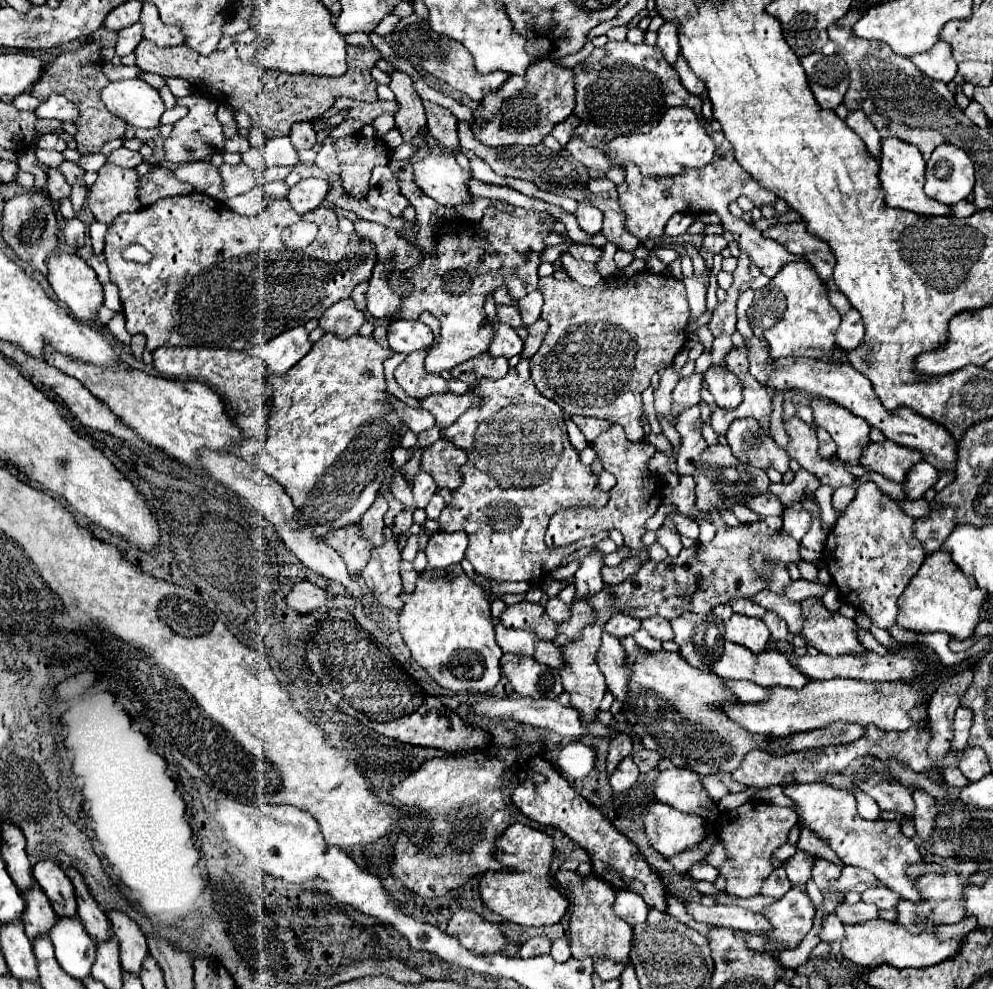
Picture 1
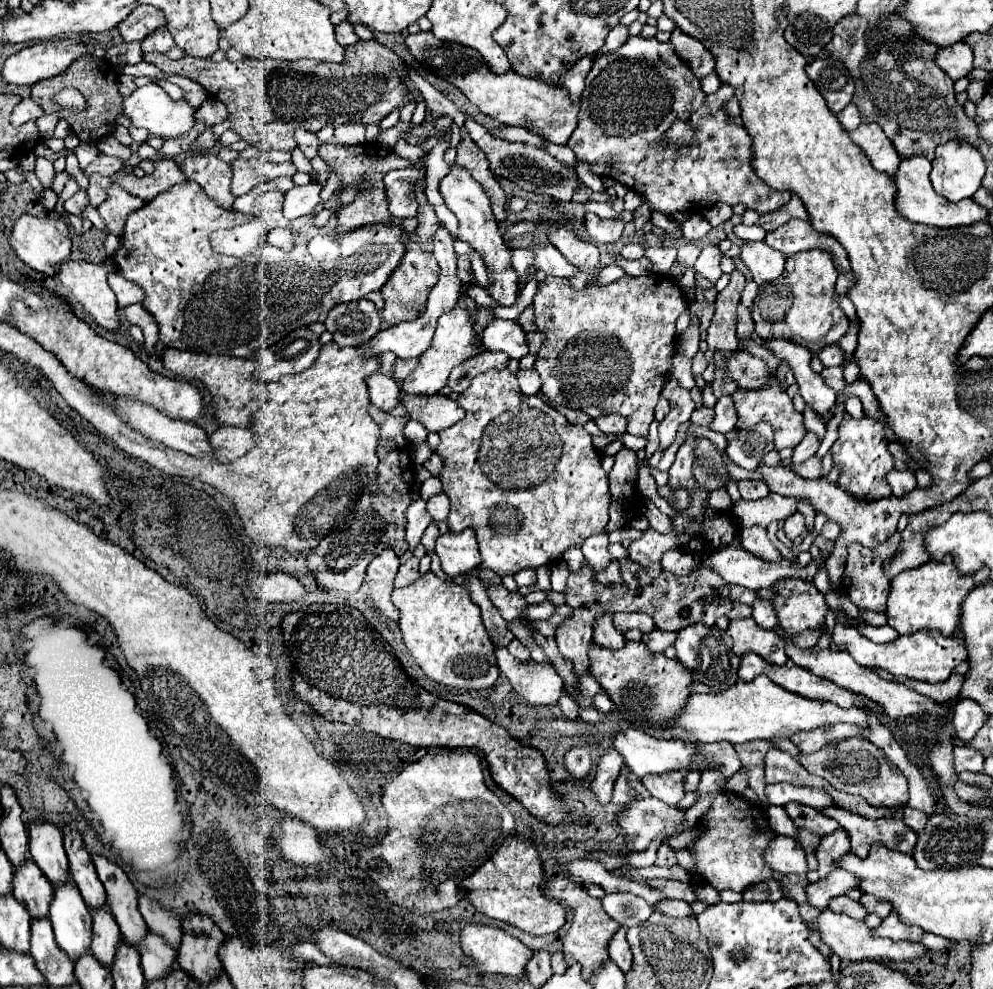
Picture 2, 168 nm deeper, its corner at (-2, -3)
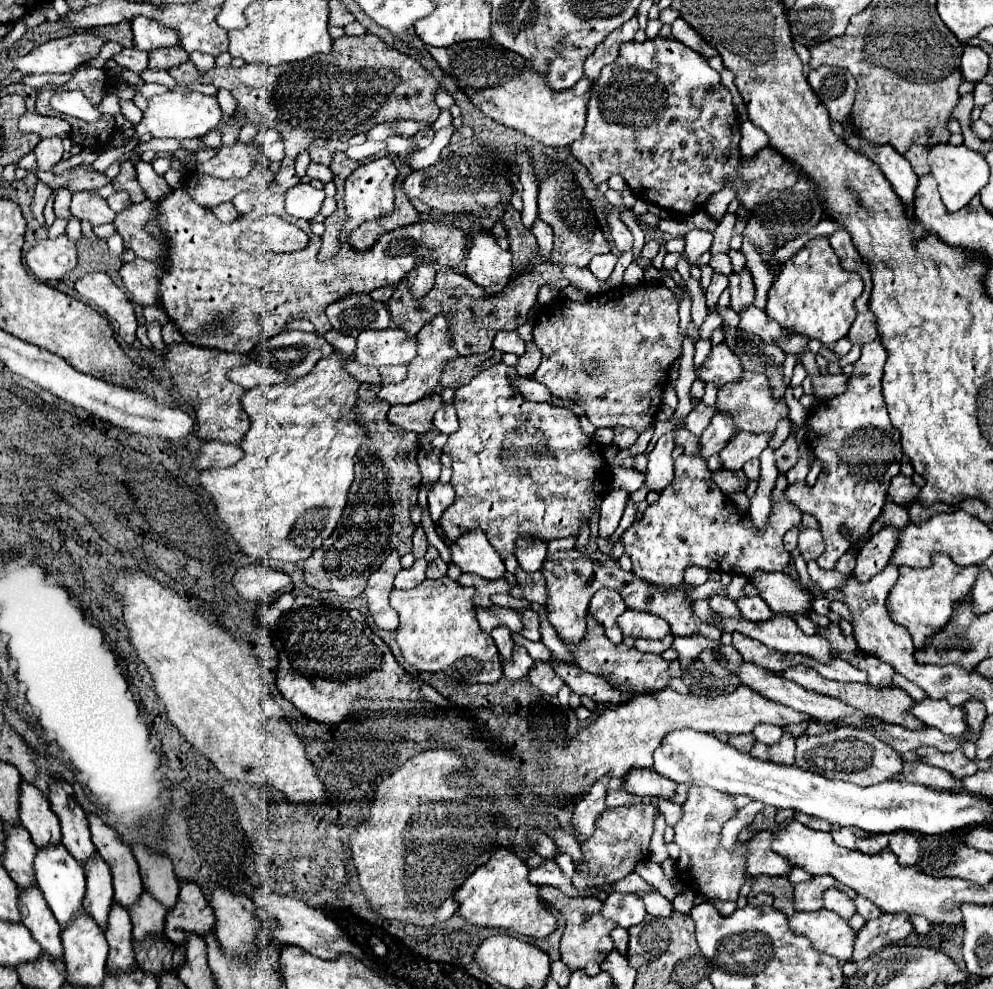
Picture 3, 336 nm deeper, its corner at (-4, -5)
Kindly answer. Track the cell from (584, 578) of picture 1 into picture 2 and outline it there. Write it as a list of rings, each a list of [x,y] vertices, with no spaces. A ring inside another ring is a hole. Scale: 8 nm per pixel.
[[[598,534],[598,536],[592,536],[584,542],[582,546],[582,552],[588,560],[588,566],[594,570],[594,572],[602,572],[608,568],[608,564],[612,562],[612,556],[608,552],[608,534]]]

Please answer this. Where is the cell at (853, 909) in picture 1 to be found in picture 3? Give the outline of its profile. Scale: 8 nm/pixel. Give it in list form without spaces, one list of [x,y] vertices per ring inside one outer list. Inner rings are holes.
[[[828,888],[824,892],[824,906],[832,912],[836,912],[838,916],[842,916],[844,920],[852,918],[856,914],[856,908],[854,908],[854,900],[848,898],[844,892],[840,892],[838,888]]]

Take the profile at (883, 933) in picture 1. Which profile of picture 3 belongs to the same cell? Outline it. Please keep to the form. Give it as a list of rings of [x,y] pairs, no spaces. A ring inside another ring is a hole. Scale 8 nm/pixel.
[[[820,908],[816,912],[794,912],[788,926],[796,936],[806,936],[816,952],[830,954],[842,962],[850,960],[856,932],[836,912]]]

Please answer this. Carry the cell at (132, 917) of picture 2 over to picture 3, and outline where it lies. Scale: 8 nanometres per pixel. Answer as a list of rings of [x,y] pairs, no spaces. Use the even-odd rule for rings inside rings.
[[[88,814],[92,842],[100,856],[106,860],[112,872],[114,884],[114,902],[130,908],[134,900],[142,894],[142,878],[138,874],[138,864],[128,844],[120,840],[120,834],[102,822],[100,816]]]

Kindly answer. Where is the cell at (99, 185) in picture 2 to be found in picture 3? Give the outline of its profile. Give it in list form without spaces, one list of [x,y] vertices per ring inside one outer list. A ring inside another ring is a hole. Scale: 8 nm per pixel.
[[[116,192],[114,196],[110,196],[108,198],[108,204],[110,204],[110,208],[114,210],[114,212],[122,212],[122,210],[126,210],[126,208],[130,208],[130,196],[126,194],[126,192]]]

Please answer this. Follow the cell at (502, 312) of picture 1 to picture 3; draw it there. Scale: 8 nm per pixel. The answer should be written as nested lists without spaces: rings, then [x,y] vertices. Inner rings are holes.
[[[472,232],[464,274],[484,288],[486,296],[502,292],[512,278],[510,252],[502,250],[492,234]]]

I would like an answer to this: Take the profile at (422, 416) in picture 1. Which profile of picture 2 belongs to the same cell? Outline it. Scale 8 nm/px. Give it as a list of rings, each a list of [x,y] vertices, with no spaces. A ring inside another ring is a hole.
[[[376,372],[366,382],[368,382],[368,390],[370,390],[370,402],[376,408],[380,408],[384,412],[390,412],[390,410],[394,410],[396,406],[402,404],[398,400],[400,398],[400,388],[390,376],[384,376],[384,374]]]

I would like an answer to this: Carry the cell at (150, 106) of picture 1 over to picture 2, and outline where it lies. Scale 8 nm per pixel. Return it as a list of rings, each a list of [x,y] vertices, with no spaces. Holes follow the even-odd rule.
[[[148,84],[148,86],[136,88],[136,92],[132,92],[130,96],[124,98],[122,110],[136,128],[146,128],[150,132],[150,136],[160,136],[160,138],[176,138],[176,136],[188,132],[196,124],[192,118],[194,108],[190,108],[186,100],[174,102],[158,84]]]

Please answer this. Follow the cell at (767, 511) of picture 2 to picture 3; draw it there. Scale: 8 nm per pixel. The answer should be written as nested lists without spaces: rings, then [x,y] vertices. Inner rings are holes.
[[[880,340],[864,344],[862,356],[854,362],[854,372],[848,378],[846,392],[840,396],[830,396],[830,398],[822,400],[816,408],[810,410],[810,414],[806,418],[804,446],[810,448],[812,454],[822,462],[822,470],[820,470],[820,476],[814,486],[808,486],[808,484],[804,484],[802,488],[790,486],[786,490],[786,496],[802,512],[812,514],[820,522],[820,532],[826,542],[826,550],[818,558],[818,564],[824,570],[834,570],[836,560],[852,548],[854,540],[858,540],[860,536],[864,536],[870,530],[872,522],[882,512],[882,504],[886,502],[886,492],[888,492],[890,480],[896,474],[900,474],[900,464],[902,464],[902,456],[904,456],[902,448],[900,448],[900,436],[888,418],[888,410],[886,410],[884,398],[880,392],[880,378],[882,378],[882,368],[884,368],[886,358],[888,358],[888,354]],[[842,526],[846,526],[850,530],[848,536],[842,534]]]

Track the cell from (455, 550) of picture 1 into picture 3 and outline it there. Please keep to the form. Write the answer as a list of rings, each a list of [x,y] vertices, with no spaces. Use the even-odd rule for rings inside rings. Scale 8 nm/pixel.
[[[482,530],[466,532],[458,542],[450,544],[452,562],[462,572],[474,572],[486,580],[504,578],[506,566]]]

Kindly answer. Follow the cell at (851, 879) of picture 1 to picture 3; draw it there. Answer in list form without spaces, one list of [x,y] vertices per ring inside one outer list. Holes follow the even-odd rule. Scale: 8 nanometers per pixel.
[[[814,876],[808,882],[794,886],[794,908],[796,910],[820,910],[824,890],[836,886],[832,876]]]

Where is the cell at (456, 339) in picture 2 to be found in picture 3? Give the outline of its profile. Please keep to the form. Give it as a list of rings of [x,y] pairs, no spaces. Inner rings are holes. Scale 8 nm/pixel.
[[[436,316],[432,322],[428,322],[418,334],[416,334],[416,344],[418,344],[418,352],[416,358],[408,364],[408,374],[402,380],[402,384],[390,384],[390,386],[382,386],[382,390],[378,392],[380,400],[386,400],[388,404],[412,404],[414,400],[420,400],[422,396],[428,396],[434,392],[434,388],[438,386],[438,380],[442,376],[442,368],[446,366],[446,360],[454,360],[454,356],[458,352],[454,352],[454,348],[450,348],[450,336],[446,332],[446,318],[444,316]]]

